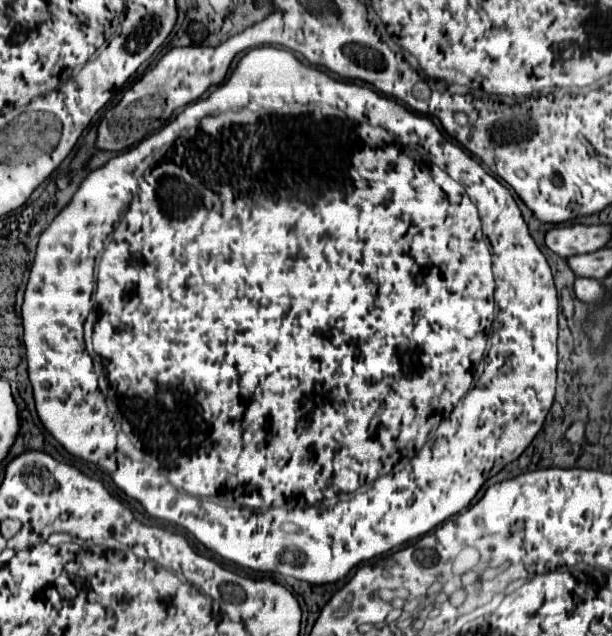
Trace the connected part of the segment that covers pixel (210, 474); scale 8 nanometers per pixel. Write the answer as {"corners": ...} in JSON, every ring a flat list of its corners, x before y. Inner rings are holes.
{"corners":[[261,46,261,48,253,48,253,50,249,50,249,52,247,52,247,54,245,54,245,56,243,56,243,58,241,58,241,62,239,62,239,64,237,64,237,68,235,68,235,70,233,70,233,74,231,74,231,78,229,78,229,80,227,80,227,82,225,82,225,84,223,84,223,86,219,86,219,88,217,88,217,90,215,90,215,92,213,92,213,94,211,94,211,96,209,96,209,98,205,98,205,100,199,100,199,102,193,102,193,104,189,104,189,106,187,106,187,108,185,108,185,110,183,110,183,112,181,112,181,114,179,114,179,116,175,116,175,120,171,120,171,122,169,122,169,124,167,124,167,126,165,126,165,128,161,128,161,130,159,130,159,132,157,132,157,134,153,134,153,136,149,136,149,138,147,138,147,140,141,140,141,142,139,142,139,144,137,144,137,146,133,146,133,148,129,148,129,150,127,150,127,152,123,152,123,154,119,154,119,156,115,156,115,158,111,158,111,160,109,160,109,162,107,162,107,164,105,164,105,166,101,166,101,168,97,168,97,170,93,170,93,172,91,172,91,174,89,174,89,176,87,176,87,178,85,178,85,180,83,180,83,184,81,184,81,186,79,186,79,190,77,190,77,194,75,194,75,196,73,196,73,200,71,200,71,202,69,202,69,204,67,204,67,206,65,206,65,208,63,208,63,210,61,210,61,212,59,212,59,214,57,214,57,218,55,218,55,220,53,220,53,222,51,222,51,224,49,224,49,228,47,228,47,230,45,230,45,232,43,232,43,234,41,234,41,238,39,238,39,244,37,244,37,252,35,252,35,260,33,260,33,266,31,266,31,274,29,274,29,282,27,282,27,290,25,290,25,300,23,300,23,308,21,308,21,316,23,316,23,328,25,328,25,336,23,336,23,342,25,342,25,348,27,348,27,364,29,364,29,380,31,380,31,384,33,384,33,396,35,396,35,408,37,408,37,414,39,414,39,418,41,418,41,422,43,422,43,426,45,426,45,428,47,428,47,430,49,430,49,432,51,432,51,436,53,436,53,438,55,438,55,440,57,440,57,442,59,442,59,444,61,444,61,446,63,446,63,448,65,448,65,450,67,450,67,452,69,452,69,454,73,454,73,456,79,456,79,458,83,458,83,460,87,460,87,462,93,462,93,464,97,464,97,466,99,466,99,468,101,468,101,470,103,470,103,472,107,472,107,474,109,474,109,476,111,476,111,478,113,478,113,480,115,480,115,484,117,484,117,486,119,486,119,488,121,488,121,490,123,490,123,492,125,492,125,494,127,494,127,496,131,496,131,498,135,498,135,500,139,500,139,502,141,502,141,504,143,504,143,508,145,508,145,512,147,512,147,514,149,514,149,516,153,516,153,518,159,518,159,520,165,520,165,522,171,522,171,524,179,524,179,526,183,526,183,528,187,528,187,530,189,530,189,532,191,532,191,534,193,534,193,536,195,536,195,538,196,538,196,539,197,539,197,540,198,540,198,541,199,541,199,542,201,542,201,544,205,544,205,546,207,546,207,548,209,548,209,550,213,550,213,552,217,552,217,554,219,554,219,556,223,556,223,558,225,558,225,560,231,560,231,562,235,562,235,564,239,564,239,566,243,566,243,568,251,568,251,570,254,570,254,571,259,571,259,572,276,572,276,573,279,573,279,574,281,574,281,575,283,575,283,576,293,576,293,578,297,578,297,580,305,580,305,582,311,582,311,584,327,584,327,582,337,582,337,580,341,580,341,578,345,578,345,576,347,576,347,574,349,574,349,570,351,570,351,568,353,568,353,566,357,566,357,564,361,564,361,562,365,562,365,560,371,560,371,558,375,558,375,556,381,556,381,554,385,554,385,552,389,552,389,550,393,550,393,548,399,548,399,546,401,546,401,544,405,544,405,542,409,542,409,540,415,540,415,538,419,538,419,536,423,536,423,534,427,534,427,532,429,532,429,530,433,530,433,528,435,528,435,526,439,526,439,524,443,524,443,522,445,522,445,520,449,520,449,518,451,518,451,516,455,516,455,514,459,514,459,512,463,512,463,510,465,510,465,508,467,508,467,506,469,506,469,504,471,504,471,500,473,500,473,498,475,498,475,494,477,494,477,492,479,492,479,490,481,490,481,486,483,486,483,484,485,484,485,482,487,482,487,478,491,478,491,476,495,476,495,474,497,474,497,472,501,472,501,470,503,470,503,468,505,468,505,466,507,466,507,464,509,464,509,462,513,462,513,460,517,460,517,458,519,458,519,456,521,456,521,454,523,454,523,450,525,450,525,448,527,448,527,446,529,446,529,444,531,444,531,440,533,440,533,436,535,436,535,434,537,434,537,432,539,432,539,428,541,428,541,426,543,426,543,422,545,422,545,416,547,416,547,412,549,412,549,408,551,408,551,404,553,404,553,402,554,402,554,398,555,398,555,392,556,392,556,385,557,385,557,364,558,364,558,349,557,349,557,338,558,338,558,320,557,320,557,292,555,292,555,284,553,284,553,276,551,276,551,268,549,268,549,264,547,264,547,260,545,260,545,256,543,256,543,254,541,254,541,250,539,250,539,248,537,248,537,244,535,244,535,242,533,242,533,238,531,238,531,234,529,234,529,230,527,230,527,224,525,224,525,220,523,220,523,216,521,216,521,210,519,210,519,208,517,208,517,204,515,204,515,200,513,200,513,196,511,196,511,192,509,192,509,190,507,190,507,188,505,188,505,186,503,186,503,184,501,184,501,182,499,182,499,180,495,180,495,178,493,178,493,176,491,176,491,174,489,174,489,172,485,172,485,170,483,170,483,166,481,166,481,164,479,164,479,162,477,162,477,160,475,160,475,158,473,158,473,156,469,156,469,154,467,154,467,152,465,152,465,150,463,150,463,148,459,148,459,146,457,146,457,144,453,144,453,142,449,142,449,140,447,140,447,138,445,138,445,136,443,136,443,134,441,134,441,132,439,132,439,130,437,130,437,126,435,126,435,124,433,124,433,122,431,122,431,120,429,120,429,118,423,118,423,116,419,116,419,114,413,114,413,112,412,112,412,111,411,111,411,110,409,110,409,109,408,109,408,108,407,108,407,107,405,107,405,106,402,106,402,105,401,105,401,104,398,104,398,103,397,103,397,102,395,102,395,101,393,101,393,100,387,100,387,98,379,98,379,94,377,94,377,92,375,92,375,90,371,90,371,88,367,88,367,86,357,86,357,84,349,84,349,82,341,82,341,80,333,80,333,78,331,78,331,76,327,76,327,74,325,74,325,72,321,72,321,70,319,70,319,68,315,68,315,66,303,66,303,64,301,64,301,62,299,62,299,60,297,60,297,58,295,58,295,56,293,56,293,54,291,54,291,52,289,52,289,50,281,50,281,48,273,48,273,46],[101,252,103,252,103,256,101,256,101,262,99,262,99,274,97,274,97,278,96,278,96,284,97,284,97,287,96,287,96,290,95,290,95,300,96,300,96,304,95,304,95,306,94,306,94,304,93,304,93,302,92,302,92,298,93,298,93,293,94,293,94,289,95,289,95,273,94,273,94,270,95,270,95,266,96,266,96,264,97,264,97,261,96,261,96,260,97,260,97,258,99,258,99,254,101,254],[93,308,94,308,94,309,95,309,95,310,103,310,103,311,105,311,105,312,106,312,106,313,105,313,105,312,104,312,104,314,106,314,106,315,104,315,104,316,106,316,106,317,107,317,107,316,108,316,108,315,109,315,109,320,97,320,97,321,96,321,96,322,95,322,95,325,94,325,94,332,93,332,93,346,94,346,94,351,95,351,95,353,96,353,96,354,97,354,97,356,98,356,98,357,100,357,100,358,102,358,102,359,103,359,103,366,105,366,105,370,107,370,107,376,109,376,109,382,111,382,111,386,113,386,113,390,115,390,115,394,117,394,117,400,119,400,119,402,123,402,123,398,129,398,129,404,127,404,127,406,125,406,125,412,129,412,129,414,121,414,121,416,123,416,123,418,125,418,125,420,127,420,127,422,129,422,129,424,131,424,131,441,126,441,126,440,125,440,125,441,124,441,124,440,123,440,123,439,122,439,122,436,121,436,121,435,122,435,122,434,120,434,120,433,121,433,121,432,122,432,122,431,121,431,121,428,116,428,116,429,117,429,117,434,115,434,115,426,117,426,117,424,115,424,115,420,113,420,113,416,111,416,111,412,109,412,109,408,107,408,107,402,105,402,105,398,103,398,103,394,101,394,101,390,99,390,99,384,97,384,97,374,95,374,95,366,93,366,93,360,91,360,91,356,89,356,89,352,87,352,87,350,86,350,86,347,85,347,85,340,83,340,83,324,85,324,85,321,86,321,86,320,87,320,87,317,88,317,88,315,89,315,89,313,90,313,90,312,91,312,91,311,92,311,92,309,93,309],[483,358,485,358,485,368,483,368,483,372,481,372,481,376,479,376,479,378,475,378,475,372,477,372,477,364,481,364,481,360,483,360]]}

